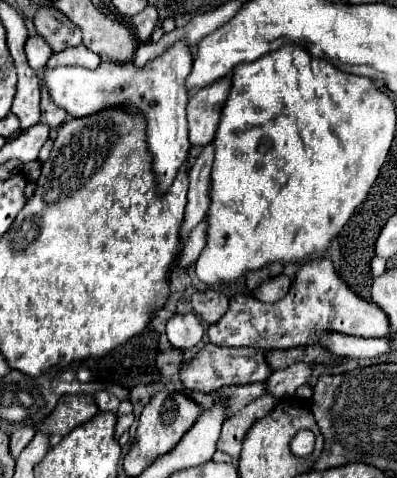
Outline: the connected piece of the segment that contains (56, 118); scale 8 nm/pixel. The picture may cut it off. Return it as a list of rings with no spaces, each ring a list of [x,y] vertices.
[[[42,85],[42,123],[48,123],[52,129],[56,129],[58,125],[62,125],[66,121],[66,111],[62,111],[54,101],[50,101],[52,97],[46,91],[46,85]]]

